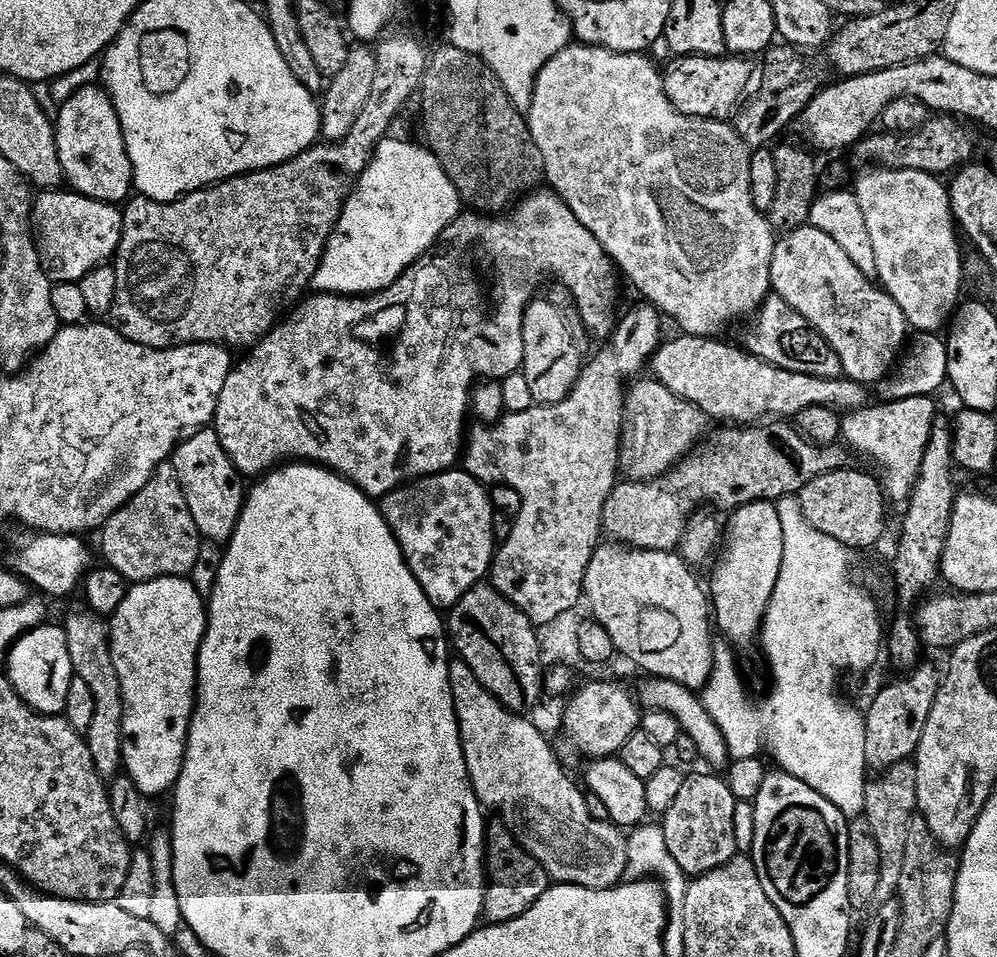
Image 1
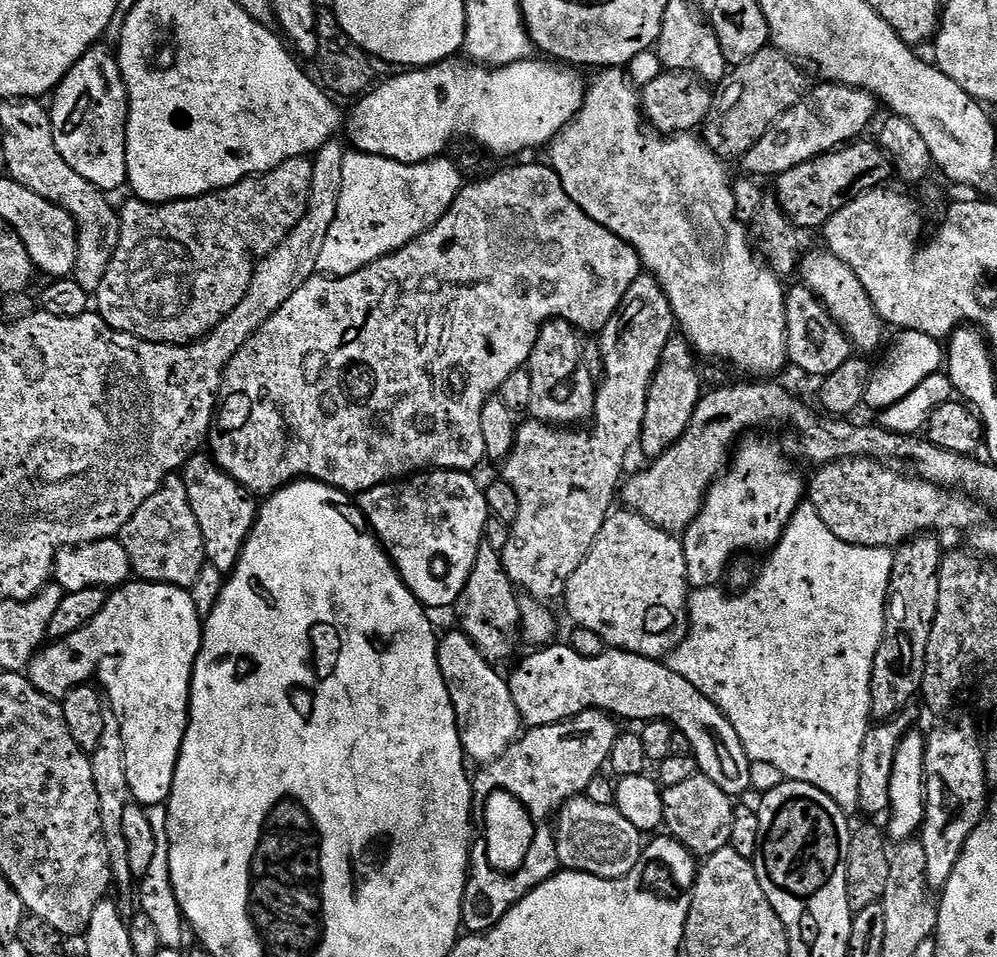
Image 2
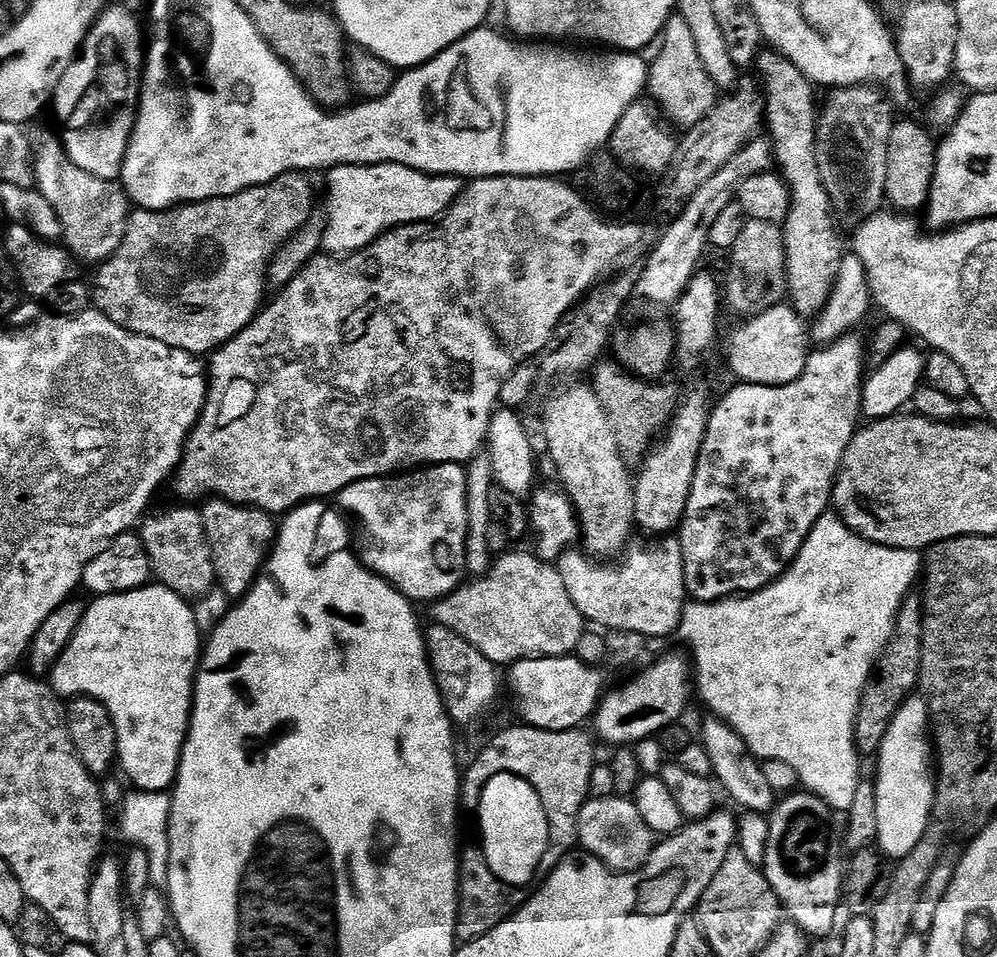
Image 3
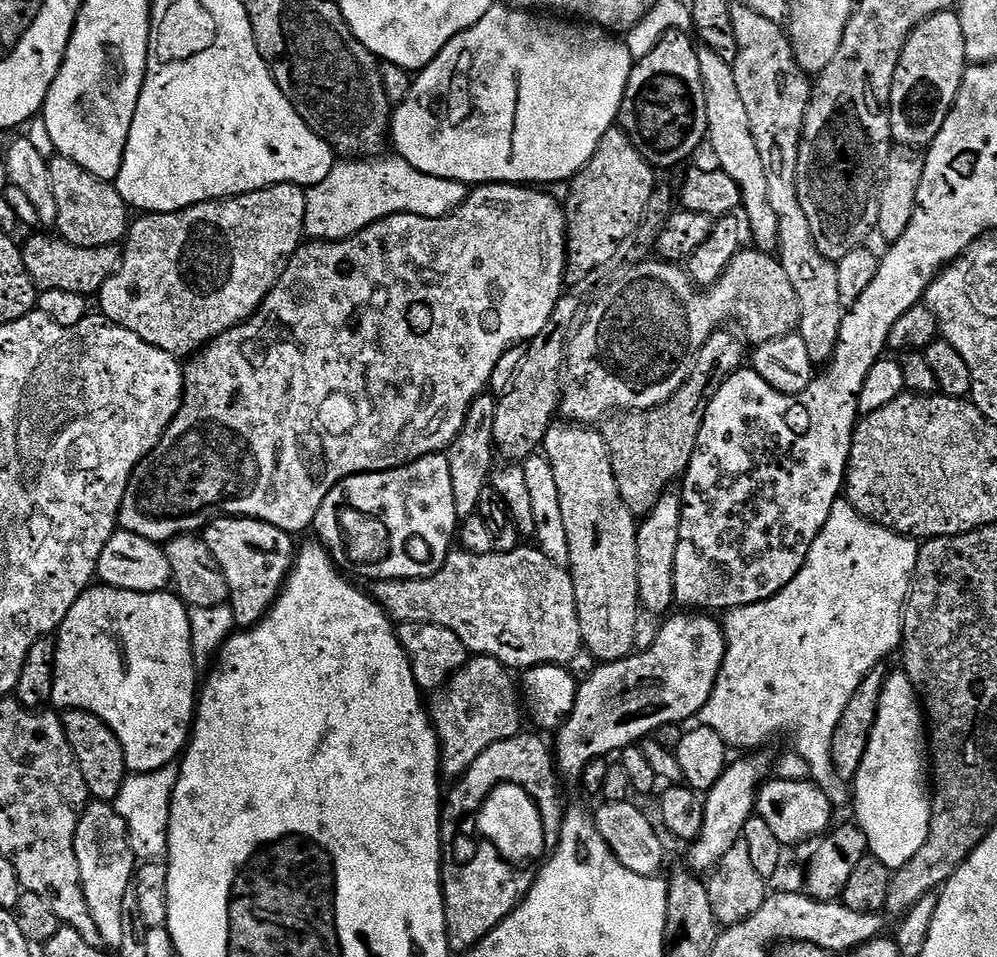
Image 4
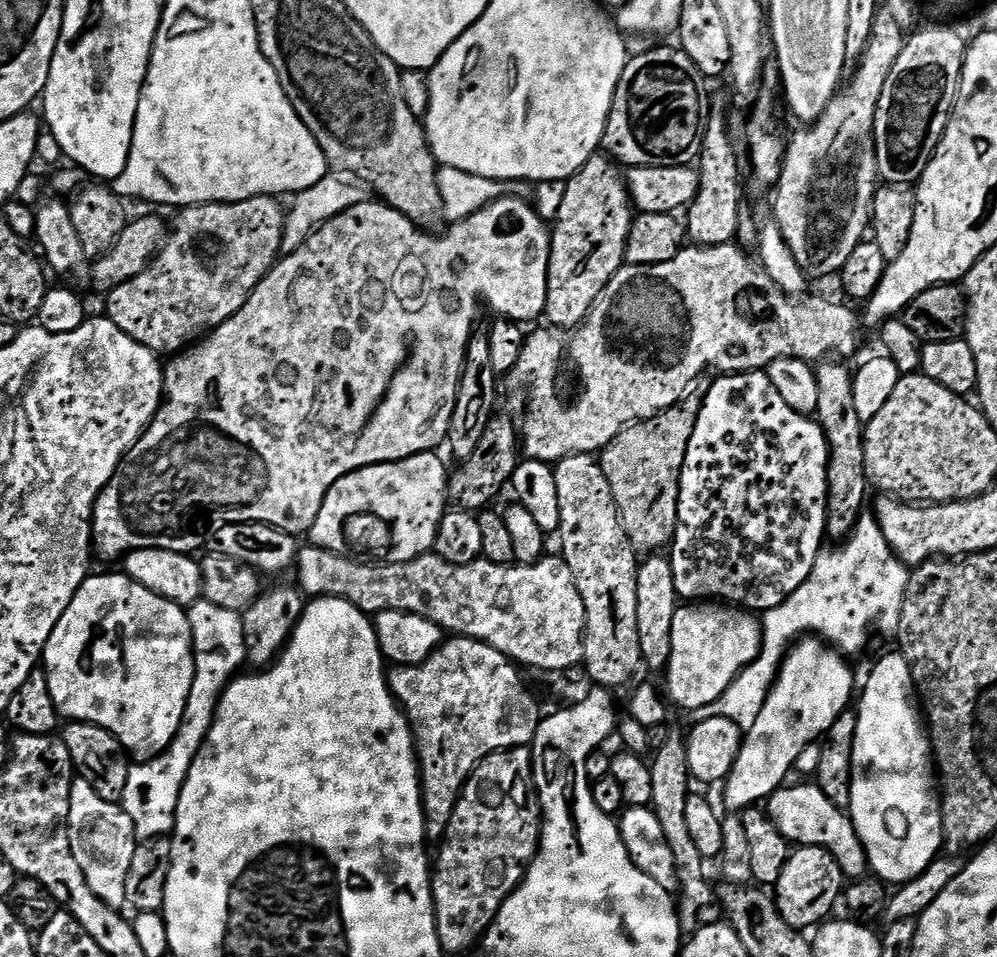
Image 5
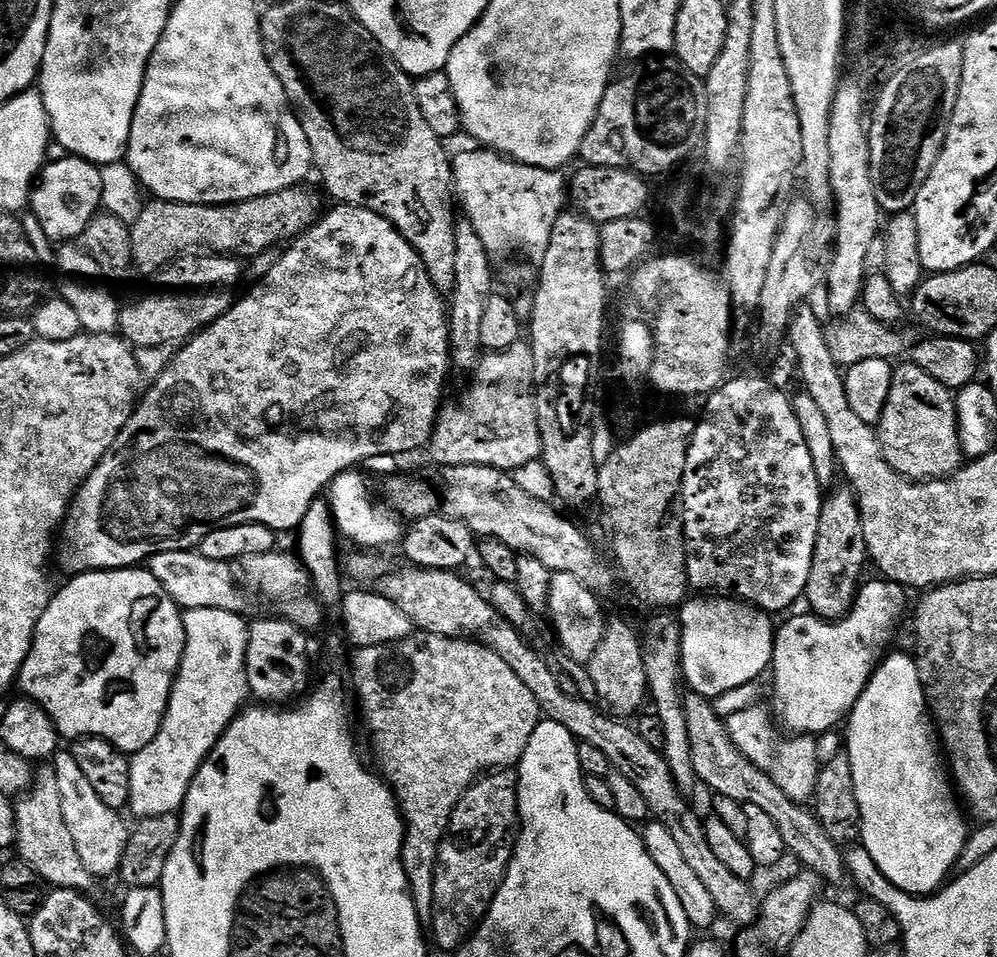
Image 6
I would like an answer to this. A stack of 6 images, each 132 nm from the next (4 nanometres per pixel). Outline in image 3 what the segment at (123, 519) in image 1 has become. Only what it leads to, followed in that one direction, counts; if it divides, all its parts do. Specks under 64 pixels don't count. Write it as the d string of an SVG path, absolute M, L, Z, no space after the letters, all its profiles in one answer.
M180 507L184 508L168 508L157 516L149 515L139 525L138 535L152 563L153 577L185 600L195 602L212 589L217 583L217 578L214 574L214 562L206 538L204 520L195 507Z

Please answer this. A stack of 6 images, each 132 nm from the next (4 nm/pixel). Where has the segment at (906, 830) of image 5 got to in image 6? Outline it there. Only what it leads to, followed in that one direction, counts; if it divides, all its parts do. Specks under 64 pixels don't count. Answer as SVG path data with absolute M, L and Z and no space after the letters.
M893 654L879 663L847 717L846 754L854 770L862 847L894 886L911 896L923 898L935 893L953 875L968 841L970 827L960 813L962 804L946 771L941 745L934 735L934 724L930 719L924 687L918 678L916 661L911 655Z

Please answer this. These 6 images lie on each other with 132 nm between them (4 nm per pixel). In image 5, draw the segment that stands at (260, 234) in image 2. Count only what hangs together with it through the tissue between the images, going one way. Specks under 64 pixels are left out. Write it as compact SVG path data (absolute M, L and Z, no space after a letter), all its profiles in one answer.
M259 196L246 198L242 202L229 204L194 204L179 209L180 217L176 220L176 229L171 229L163 246L148 268L142 270L130 282L122 282L114 291L107 293L107 319L122 330L122 334L130 334L134 342L146 346L157 354L179 354L197 340L208 335L222 322L226 322L254 294L258 282L266 278L277 260L281 259L282 234L284 233L284 217L286 208L275 196Z

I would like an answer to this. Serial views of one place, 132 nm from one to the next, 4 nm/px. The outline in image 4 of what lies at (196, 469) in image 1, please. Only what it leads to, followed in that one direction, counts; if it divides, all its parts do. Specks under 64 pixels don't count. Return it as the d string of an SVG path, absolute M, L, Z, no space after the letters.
M218 516L203 529L202 538L226 578L237 629L256 627L272 611L272 605L280 599L288 582L298 551L297 545L292 545L293 537L278 530L278 526L252 520L249 516Z

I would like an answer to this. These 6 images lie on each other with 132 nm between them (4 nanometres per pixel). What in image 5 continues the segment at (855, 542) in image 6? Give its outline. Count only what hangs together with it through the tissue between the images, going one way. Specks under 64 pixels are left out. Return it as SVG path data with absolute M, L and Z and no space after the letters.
M820 362L815 365L818 382L818 406L814 416L819 420L828 443L828 517L826 536L829 541L843 541L854 530L865 511L864 499L870 493L864 449L865 421L858 418L854 406L853 373L844 362Z

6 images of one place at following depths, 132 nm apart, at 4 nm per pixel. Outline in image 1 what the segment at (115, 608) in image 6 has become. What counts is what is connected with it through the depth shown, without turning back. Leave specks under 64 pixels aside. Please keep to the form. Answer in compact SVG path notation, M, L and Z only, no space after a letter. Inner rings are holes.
M162 576L157 580L142 580L133 583L128 589L126 598L122 598L122 606L110 617L110 635L112 637L112 657L118 674L118 682L124 699L124 739L126 751L124 753L123 771L133 780L134 785L147 798L160 796L163 792L171 793L175 789L180 771L184 765L184 752L188 748L188 731L192 725L192 712L196 708L196 663L200 657L200 647L204 641L204 632L208 629L208 613L206 600L191 579L182 576ZM45 622L17 638L8 651L6 675L18 695L44 716L60 716L74 675L63 627Z

